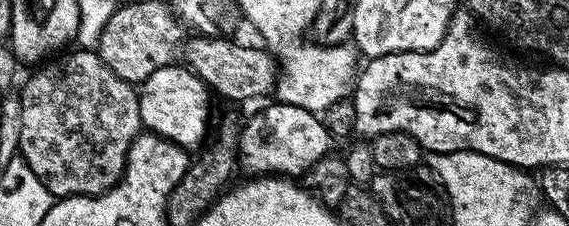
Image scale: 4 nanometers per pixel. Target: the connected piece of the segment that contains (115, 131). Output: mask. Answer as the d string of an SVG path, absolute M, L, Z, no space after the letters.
M84 49L77 53L65 52L49 60L40 67L45 69L37 68L37 73L20 89L22 135L18 153L56 199L95 197L117 185L124 175L124 168L128 166L130 147L142 131L137 90L112 73L99 52Z

